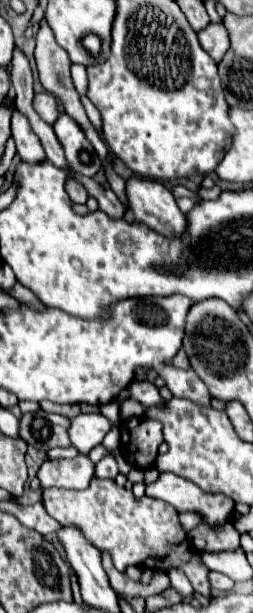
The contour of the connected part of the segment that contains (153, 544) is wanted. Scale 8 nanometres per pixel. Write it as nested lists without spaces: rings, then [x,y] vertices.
[[[93,478],[85,490],[65,490],[65,488],[47,488],[43,490],[43,504],[47,512],[59,524],[75,524],[95,544],[99,550],[111,554],[113,564],[119,572],[125,572],[129,566],[145,566],[151,570],[171,570],[181,568],[191,580],[195,592],[209,596],[207,568],[199,562],[199,556],[191,550],[189,540],[179,524],[179,514],[171,504],[143,496],[135,500],[133,492],[119,488],[113,480]]]

